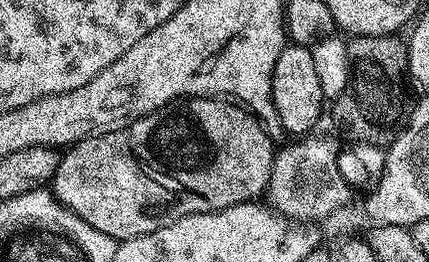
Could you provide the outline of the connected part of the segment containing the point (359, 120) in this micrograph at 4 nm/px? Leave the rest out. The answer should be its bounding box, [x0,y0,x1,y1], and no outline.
[334,34,407,145]

